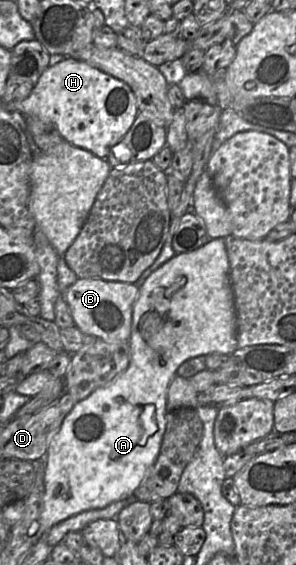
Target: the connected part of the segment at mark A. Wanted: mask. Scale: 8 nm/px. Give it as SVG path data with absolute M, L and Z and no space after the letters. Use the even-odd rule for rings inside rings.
M224 238L210 239L196 250L176 254L148 276L139 288L133 306L129 347L127 369L87 398L78 401L49 443L44 507L40 516L44 535L69 517L132 497L160 452L166 429L168 387L177 375L179 366L197 356L214 353L230 355L238 349L237 314Z

